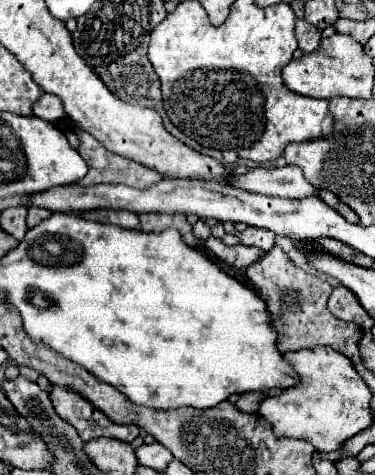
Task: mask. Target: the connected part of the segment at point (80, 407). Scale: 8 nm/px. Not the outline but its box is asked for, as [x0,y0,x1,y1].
[51,384,139,442]

